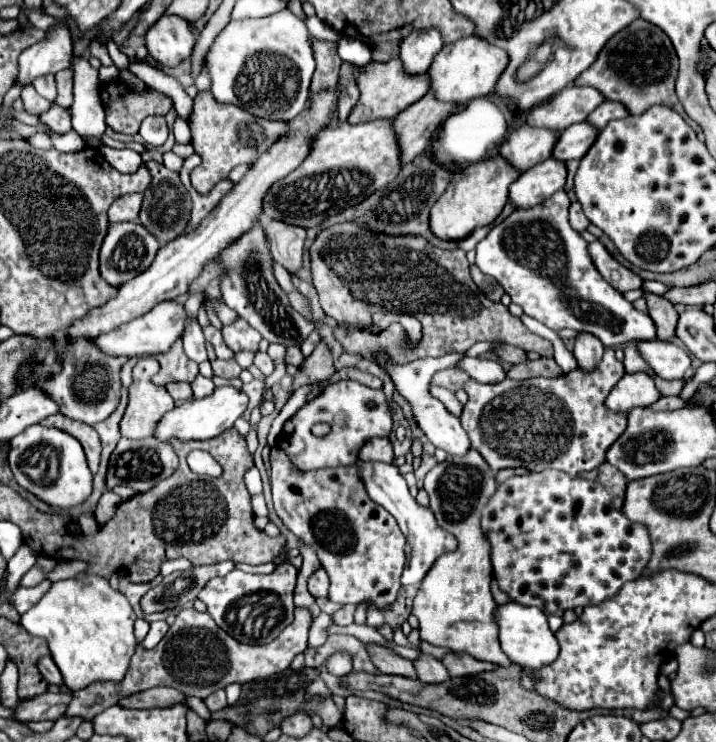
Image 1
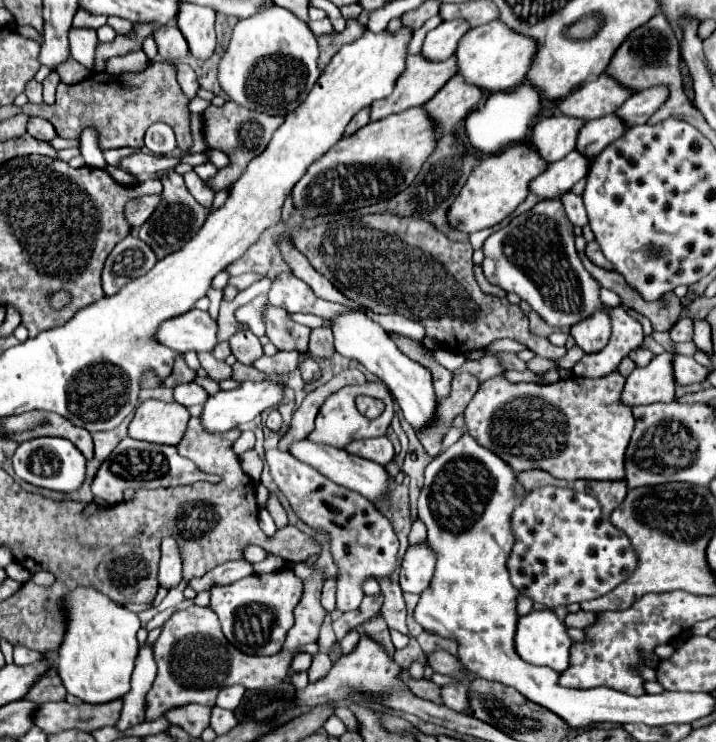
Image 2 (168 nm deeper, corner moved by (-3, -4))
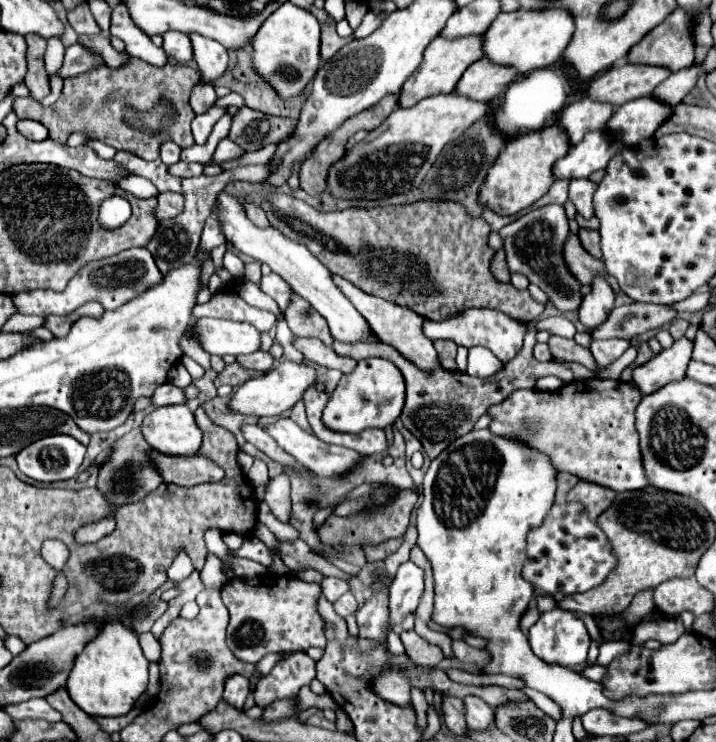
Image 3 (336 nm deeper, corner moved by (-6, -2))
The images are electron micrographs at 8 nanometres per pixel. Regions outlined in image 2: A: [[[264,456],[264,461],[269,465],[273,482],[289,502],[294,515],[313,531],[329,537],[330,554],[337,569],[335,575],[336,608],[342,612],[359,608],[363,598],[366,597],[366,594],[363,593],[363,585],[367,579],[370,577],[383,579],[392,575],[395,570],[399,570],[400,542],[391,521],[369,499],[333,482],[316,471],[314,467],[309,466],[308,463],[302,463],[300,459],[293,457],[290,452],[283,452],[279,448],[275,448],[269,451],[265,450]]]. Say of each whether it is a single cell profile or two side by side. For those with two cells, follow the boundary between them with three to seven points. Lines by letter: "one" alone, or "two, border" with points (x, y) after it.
A: one

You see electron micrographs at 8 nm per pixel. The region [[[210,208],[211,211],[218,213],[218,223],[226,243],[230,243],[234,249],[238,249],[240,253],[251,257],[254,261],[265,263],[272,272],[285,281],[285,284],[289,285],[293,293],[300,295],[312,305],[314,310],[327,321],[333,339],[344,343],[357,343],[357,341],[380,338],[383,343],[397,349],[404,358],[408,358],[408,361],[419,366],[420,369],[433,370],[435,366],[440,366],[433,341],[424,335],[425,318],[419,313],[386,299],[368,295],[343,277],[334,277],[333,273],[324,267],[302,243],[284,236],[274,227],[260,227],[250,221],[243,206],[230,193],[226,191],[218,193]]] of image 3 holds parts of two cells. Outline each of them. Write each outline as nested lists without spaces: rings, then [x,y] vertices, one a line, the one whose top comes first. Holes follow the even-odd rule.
[[[226,191],[217,194],[210,208],[211,211],[218,213],[218,223],[220,223],[226,243],[230,243],[234,249],[238,249],[240,253],[251,257],[254,261],[265,263],[272,272],[285,281],[285,284],[289,285],[289,289],[292,289],[293,293],[300,295],[312,305],[314,310],[327,321],[333,339],[344,343],[357,343],[357,341],[369,341],[371,338],[375,338],[375,333],[369,329],[364,317],[345,297],[340,286],[336,285],[333,273],[324,267],[320,260],[302,243],[284,236],[274,227],[255,225],[248,219],[238,199]]]
[[[335,276],[334,278],[336,285],[340,286],[345,297],[355,306],[358,313],[364,317],[369,329],[372,329],[372,332],[375,333],[375,338],[380,338],[383,343],[390,345],[393,349],[397,349],[399,353],[403,354],[404,358],[408,358],[408,361],[419,366],[420,369],[433,370],[435,366],[440,366],[433,341],[424,335],[424,317],[407,307],[400,307],[400,305],[391,303],[391,301],[386,299],[368,295],[368,293],[364,293],[362,289],[343,279],[343,277]]]

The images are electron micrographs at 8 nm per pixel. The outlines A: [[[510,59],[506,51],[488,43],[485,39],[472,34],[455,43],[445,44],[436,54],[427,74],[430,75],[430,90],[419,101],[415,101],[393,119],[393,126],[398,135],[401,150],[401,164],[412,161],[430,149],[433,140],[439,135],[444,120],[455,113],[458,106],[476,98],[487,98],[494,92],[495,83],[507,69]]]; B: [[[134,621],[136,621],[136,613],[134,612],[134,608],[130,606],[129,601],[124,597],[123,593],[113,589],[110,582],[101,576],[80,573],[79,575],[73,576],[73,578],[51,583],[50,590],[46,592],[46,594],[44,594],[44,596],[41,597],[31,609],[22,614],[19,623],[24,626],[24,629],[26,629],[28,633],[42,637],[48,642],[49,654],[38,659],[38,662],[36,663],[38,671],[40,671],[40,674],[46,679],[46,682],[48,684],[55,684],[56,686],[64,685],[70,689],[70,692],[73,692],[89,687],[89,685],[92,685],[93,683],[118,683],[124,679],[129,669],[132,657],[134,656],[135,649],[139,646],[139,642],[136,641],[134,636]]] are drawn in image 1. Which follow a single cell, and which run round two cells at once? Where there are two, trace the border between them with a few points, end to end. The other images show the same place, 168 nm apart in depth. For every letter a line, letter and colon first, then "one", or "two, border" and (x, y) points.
A: two, border (430, 89), (436, 97), (458, 105)
B: two, border (50, 653), (61, 675), (63, 684)

